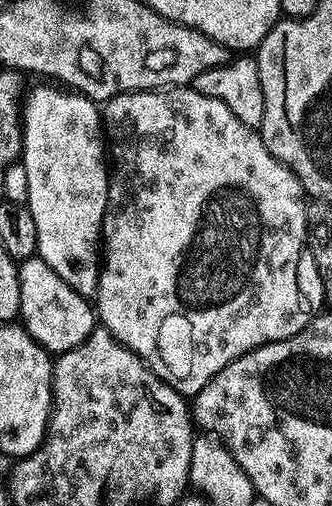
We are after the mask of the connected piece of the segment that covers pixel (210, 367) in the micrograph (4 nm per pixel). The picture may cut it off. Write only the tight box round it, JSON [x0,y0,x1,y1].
[93,87,309,399]

